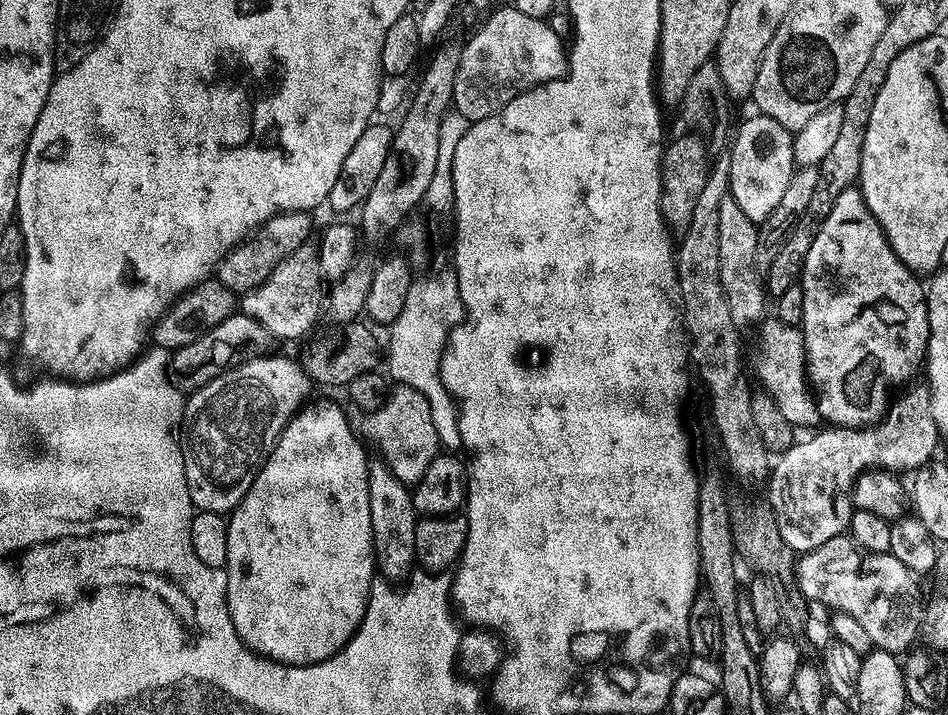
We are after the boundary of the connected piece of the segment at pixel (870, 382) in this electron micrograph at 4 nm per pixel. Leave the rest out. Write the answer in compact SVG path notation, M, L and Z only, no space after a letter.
M853 186L842 190L838 198L834 198L834 206L830 206L830 214L820 223L818 234L810 246L810 254L806 254L804 263L804 319L802 331L804 334L804 359L806 361L806 380L812 383L816 391L816 412L825 420L824 424L838 428L869 428L879 424L887 415L890 405L894 400L895 388L908 384L916 376L916 371L921 371L928 354L928 302L926 299L926 288L921 277L911 272L900 259L894 254L886 234L880 223L874 218L874 214L866 206L864 195L859 187Z

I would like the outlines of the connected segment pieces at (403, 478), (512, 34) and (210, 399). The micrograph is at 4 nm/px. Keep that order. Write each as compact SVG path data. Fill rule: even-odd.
M396 386L387 393L384 404L369 411L363 418L362 436L369 445L376 447L382 463L394 478L407 486L414 486L426 474L426 466L441 451L438 430L434 430L434 418L430 418L430 402L416 388Z
M511 6L491 12L484 25L463 41L458 78L454 78L451 107L470 122L490 118L490 114L502 110L506 102L518 98L527 88L559 80L568 71L565 41L548 20L530 18Z
M269 354L259 356L237 368L229 368L206 386L195 389L187 397L182 421L182 447L186 486L190 490L193 509L202 512L231 513L242 502L246 490L254 482L266 458L274 450L282 430L300 411L308 396L310 381L299 359Z

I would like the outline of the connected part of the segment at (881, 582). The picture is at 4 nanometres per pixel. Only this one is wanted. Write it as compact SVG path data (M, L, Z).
M847 535L830 538L796 561L796 585L809 601L824 603L832 612L854 618L870 634L873 649L904 654L920 636L922 596L915 572L906 570L887 550L861 555Z

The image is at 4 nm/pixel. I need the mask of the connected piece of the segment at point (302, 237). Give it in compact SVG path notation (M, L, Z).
M306 212L280 213L272 216L251 238L233 248L224 258L218 270L220 282L237 294L252 292L266 284L272 271L311 239L312 218L313 215Z

